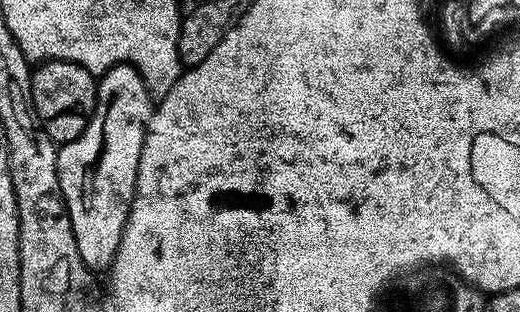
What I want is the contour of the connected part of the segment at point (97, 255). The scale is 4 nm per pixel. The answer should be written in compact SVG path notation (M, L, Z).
M113 65L107 73L101 74L98 81L98 102L90 116L88 127L75 141L67 141L59 148L60 191L72 219L72 231L76 235L76 247L80 247L80 259L84 259L91 271L109 270L118 258L122 232L126 230L126 220L134 206L134 192L138 190L140 155L151 120L152 98L146 91L142 74L130 65Z

